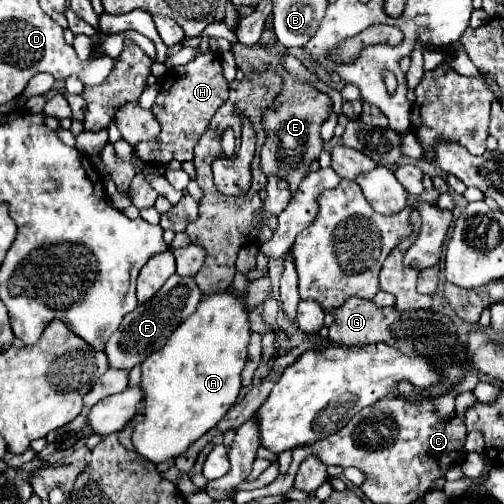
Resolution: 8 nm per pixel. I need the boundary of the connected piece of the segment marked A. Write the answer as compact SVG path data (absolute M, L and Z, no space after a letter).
M214 292L206 294L198 310L182 320L178 328L172 332L168 342L162 350L152 352L142 362L142 392L144 392L144 422L136 424L132 434L132 444L140 456L146 460L158 464L168 458L176 458L186 448L196 442L202 434L206 434L210 428L218 424L218 420L236 404L242 378L240 372L246 364L248 354L248 342L250 342L250 324L248 324L248 310L244 308L244 302L234 296L232 292Z

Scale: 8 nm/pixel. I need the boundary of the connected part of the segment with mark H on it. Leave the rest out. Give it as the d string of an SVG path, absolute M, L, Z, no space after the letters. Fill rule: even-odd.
M196 48L196 56L192 62L178 66L170 70L160 86L160 94L152 106L154 116L158 118L162 130L154 140L140 142L136 146L138 156L152 164L152 166L164 166L172 160L186 162L194 156L194 146L202 132L206 132L206 124L210 124L210 118L214 112L228 100L228 80L222 74L222 64L218 52L206 48Z

